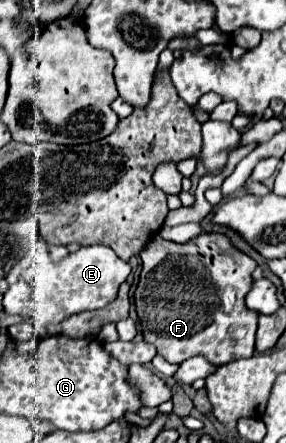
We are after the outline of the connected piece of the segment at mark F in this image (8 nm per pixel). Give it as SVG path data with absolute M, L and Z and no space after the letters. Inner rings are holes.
M205 233L189 239L187 243L173 243L153 235L145 249L139 253L143 269L135 289L135 309L141 321L143 341L153 343L157 353L169 363L181 363L189 357L203 355L211 365L225 365L235 359L251 357L255 353L255 329L259 313L245 305L245 295L253 287L255 259L237 249L223 233Z

